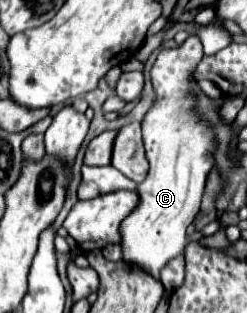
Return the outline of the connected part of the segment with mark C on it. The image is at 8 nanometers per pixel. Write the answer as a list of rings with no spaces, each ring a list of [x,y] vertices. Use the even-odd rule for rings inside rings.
[[[189,36],[181,46],[161,50],[151,68],[151,82],[157,92],[157,100],[143,118],[143,140],[151,170],[145,182],[137,186],[141,196],[139,206],[121,222],[121,260],[145,268],[155,278],[159,278],[159,270],[171,258],[179,256],[191,242],[185,230],[199,212],[205,180],[213,166],[215,140],[211,130],[203,126],[199,116],[193,112],[195,98],[189,92],[189,78],[201,58],[201,40],[197,36]]]

